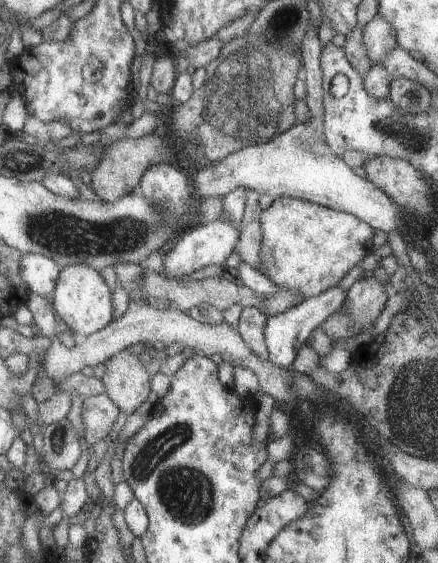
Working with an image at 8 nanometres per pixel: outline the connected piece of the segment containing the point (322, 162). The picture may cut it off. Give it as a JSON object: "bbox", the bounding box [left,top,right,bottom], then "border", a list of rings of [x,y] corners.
{"bbox":[190,18,410,234],"border":[[[308,18],[308,28],[300,45],[300,58],[304,69],[301,77],[307,88],[307,96],[304,100],[310,111],[310,118],[296,123],[267,143],[243,146],[242,150],[198,169],[190,180],[194,195],[198,200],[206,200],[212,197],[223,197],[235,188],[244,187],[257,194],[269,195],[273,199],[290,197],[342,211],[365,222],[373,228],[373,231],[382,230],[385,234],[409,228],[410,220],[404,211],[369,180],[356,176],[340,157],[330,152],[329,146],[323,139],[321,50],[318,34],[313,30]]]}

